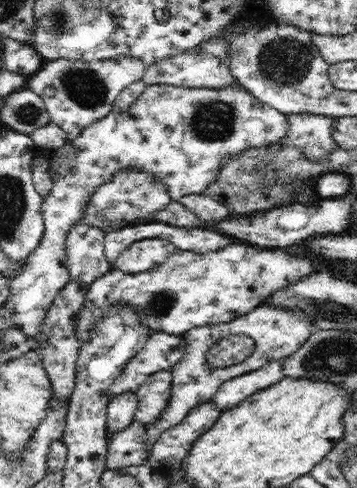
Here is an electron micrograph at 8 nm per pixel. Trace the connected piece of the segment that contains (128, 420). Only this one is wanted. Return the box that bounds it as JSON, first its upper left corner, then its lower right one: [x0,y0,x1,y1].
[106,393,138,442]

